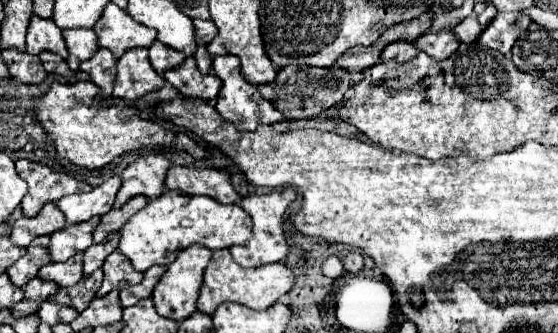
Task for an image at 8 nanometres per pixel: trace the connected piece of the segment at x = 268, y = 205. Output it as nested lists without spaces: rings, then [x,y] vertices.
[[[286,188],[286,190],[272,190],[266,194],[254,194],[240,202],[240,206],[244,210],[248,210],[248,214],[252,216],[252,222],[254,222],[252,238],[242,246],[230,248],[234,260],[240,266],[264,266],[264,264],[272,264],[272,262],[282,262],[288,256],[288,244],[286,244],[284,230],[282,230],[282,216],[294,200],[296,200],[296,190]]]

